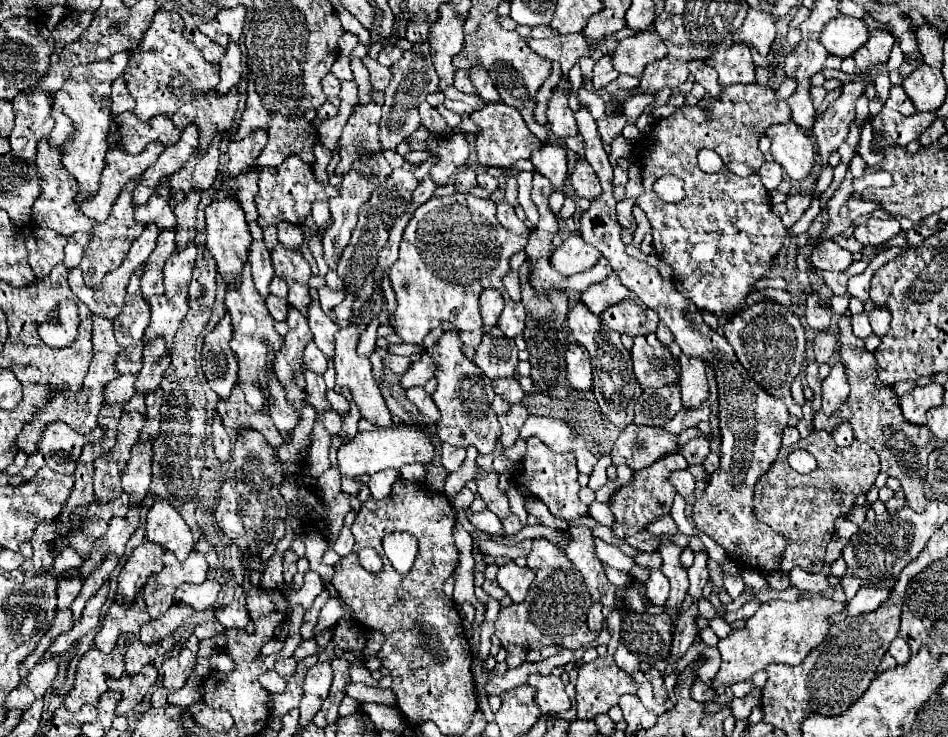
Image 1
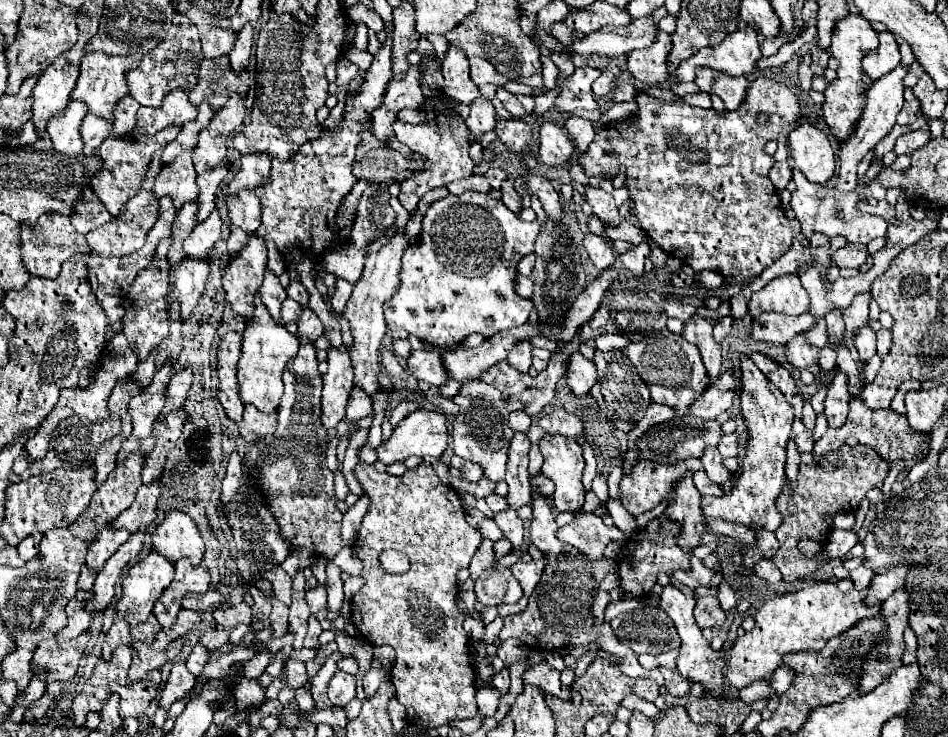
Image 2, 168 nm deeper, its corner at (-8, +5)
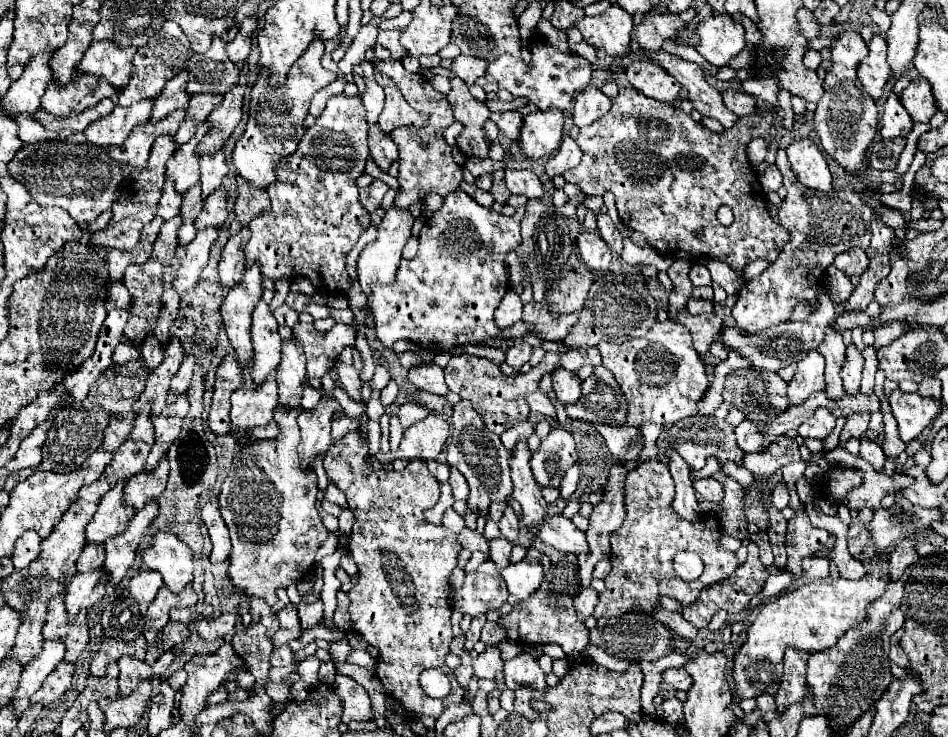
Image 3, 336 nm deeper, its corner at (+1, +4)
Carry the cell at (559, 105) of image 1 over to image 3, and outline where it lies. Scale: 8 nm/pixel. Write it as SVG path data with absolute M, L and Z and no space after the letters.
M564 136L558 152L546 162L546 174L550 178L554 178L558 174L564 174L566 170L576 168L576 164L580 162L580 158L582 158L582 152L580 152L578 144L570 136Z

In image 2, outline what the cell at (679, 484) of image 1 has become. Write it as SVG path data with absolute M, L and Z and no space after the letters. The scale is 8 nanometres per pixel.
M697 471L697 473L693 475L693 479L695 479L695 487L697 487L697 491L699 491L701 495L713 495L713 497L721 497L721 495L723 495L723 489L721 489L719 485L715 485L715 483L705 475L705 471Z

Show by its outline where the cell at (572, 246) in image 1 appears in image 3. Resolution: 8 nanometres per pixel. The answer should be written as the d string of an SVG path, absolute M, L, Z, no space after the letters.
M594 232L578 234L576 246L578 246L580 258L586 264L586 268L590 268L592 272L608 270L608 264L610 264L610 258L612 258L612 250L598 234L594 234Z

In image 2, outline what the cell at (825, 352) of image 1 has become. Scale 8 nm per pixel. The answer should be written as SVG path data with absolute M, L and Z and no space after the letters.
M830 347L821 349L821 353L819 353L819 361L817 361L817 365L819 365L821 373L831 371L831 369L835 367L835 359L837 359L837 355L835 355L835 351L833 351L833 349Z

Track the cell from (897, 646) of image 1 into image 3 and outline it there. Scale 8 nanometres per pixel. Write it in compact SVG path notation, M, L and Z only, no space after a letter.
M900 628L900 630L894 634L894 638L890 640L890 660L892 660L894 664L906 668L908 658L906 658L906 654L904 654L904 650L900 648L900 638L902 638L902 636L904 636L904 630Z

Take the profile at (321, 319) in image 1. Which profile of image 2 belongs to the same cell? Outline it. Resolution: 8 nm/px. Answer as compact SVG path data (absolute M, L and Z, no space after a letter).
M331 349L329 351L329 371L323 377L323 395L321 395L321 423L325 425L325 429L333 429L343 417L345 417L345 405L349 401L351 389L353 389L353 367L351 367L351 359L349 353L341 353L339 349Z

